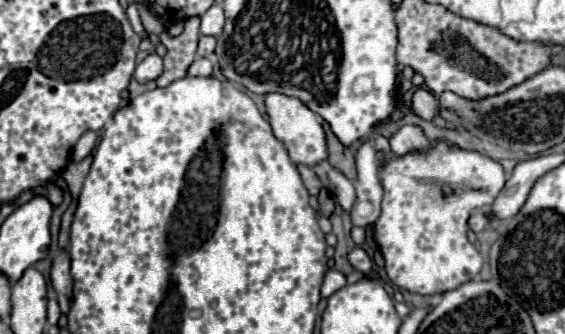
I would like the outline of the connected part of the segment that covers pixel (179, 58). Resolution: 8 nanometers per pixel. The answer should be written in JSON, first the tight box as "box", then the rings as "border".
{"box":[158,18,200,86],"border":[[[188,18],[184,24],[184,32],[178,38],[172,38],[168,32],[160,34],[160,42],[168,48],[164,56],[164,72],[158,76],[158,86],[168,86],[174,80],[186,76],[188,66],[196,58],[196,44],[200,36],[200,18]]]}

